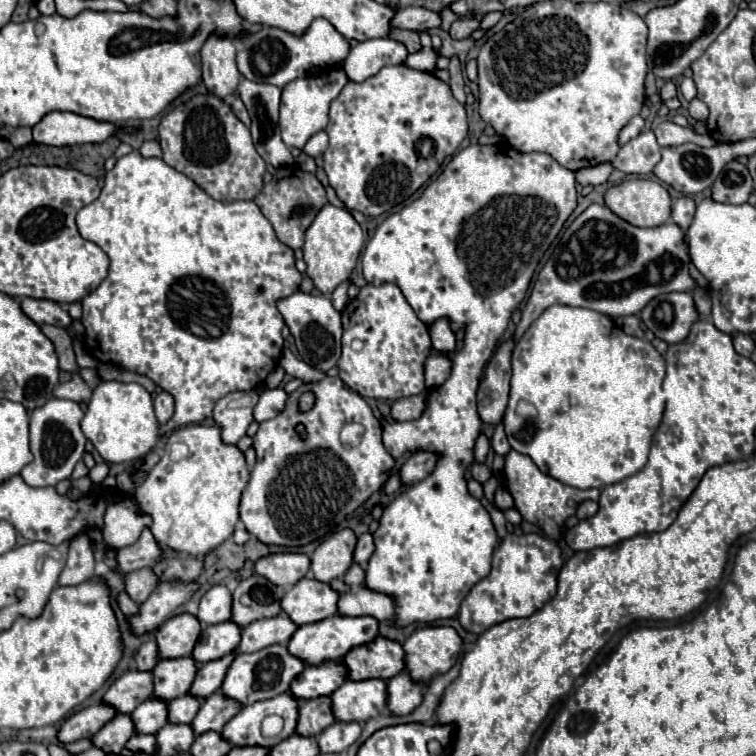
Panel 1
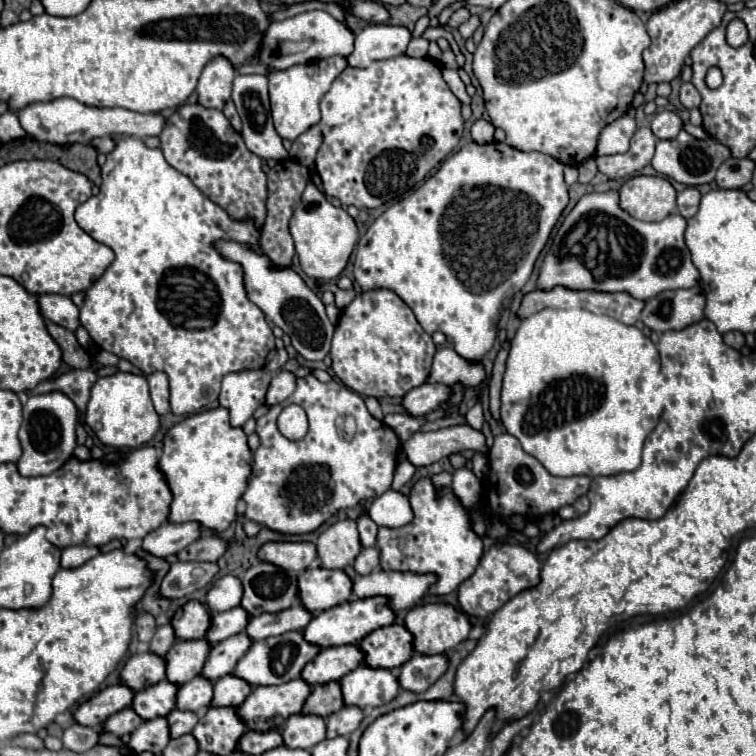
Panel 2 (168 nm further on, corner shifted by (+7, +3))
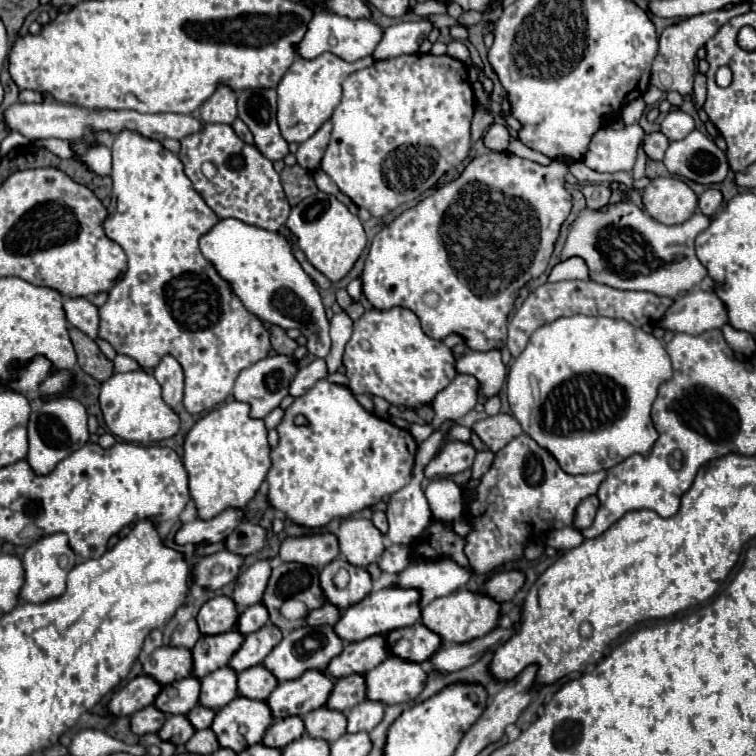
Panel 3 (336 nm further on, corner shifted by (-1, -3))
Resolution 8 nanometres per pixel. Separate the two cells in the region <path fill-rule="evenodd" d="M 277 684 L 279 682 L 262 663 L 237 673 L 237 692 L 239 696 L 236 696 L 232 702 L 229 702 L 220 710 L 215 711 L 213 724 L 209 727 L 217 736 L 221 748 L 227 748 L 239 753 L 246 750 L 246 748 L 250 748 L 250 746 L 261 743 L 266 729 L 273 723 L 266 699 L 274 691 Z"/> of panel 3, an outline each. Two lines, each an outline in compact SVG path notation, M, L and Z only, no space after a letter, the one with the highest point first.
M262 663L237 673L238 695L250 700L266 701L277 684L279 682Z
M236 696L232 702L215 711L210 729L221 748L239 753L261 743L266 729L273 723L266 701Z

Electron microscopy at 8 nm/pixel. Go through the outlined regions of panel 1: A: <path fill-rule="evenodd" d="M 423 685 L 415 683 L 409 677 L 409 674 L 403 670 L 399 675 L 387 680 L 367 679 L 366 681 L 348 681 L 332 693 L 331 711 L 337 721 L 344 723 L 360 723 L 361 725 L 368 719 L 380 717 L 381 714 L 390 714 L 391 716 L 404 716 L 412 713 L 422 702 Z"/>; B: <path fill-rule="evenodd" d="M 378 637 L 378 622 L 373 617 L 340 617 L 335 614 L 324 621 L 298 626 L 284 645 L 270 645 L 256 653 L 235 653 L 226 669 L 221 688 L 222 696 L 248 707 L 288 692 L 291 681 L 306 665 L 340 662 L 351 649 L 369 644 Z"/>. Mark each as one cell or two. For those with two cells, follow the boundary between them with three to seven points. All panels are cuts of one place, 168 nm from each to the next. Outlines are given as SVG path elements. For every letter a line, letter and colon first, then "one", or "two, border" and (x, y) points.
A: two, border (386, 682), (385, 709), (387, 712)
B: two, border (286, 646), (285, 649), (305, 665)

